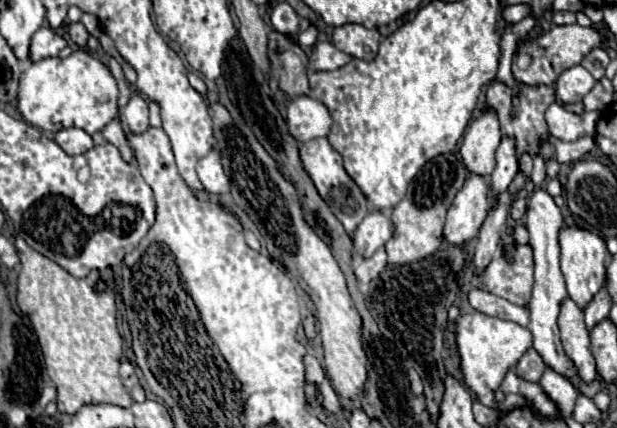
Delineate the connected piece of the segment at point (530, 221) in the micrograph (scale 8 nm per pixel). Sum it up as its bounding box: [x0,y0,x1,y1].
[525,187,601,397]

